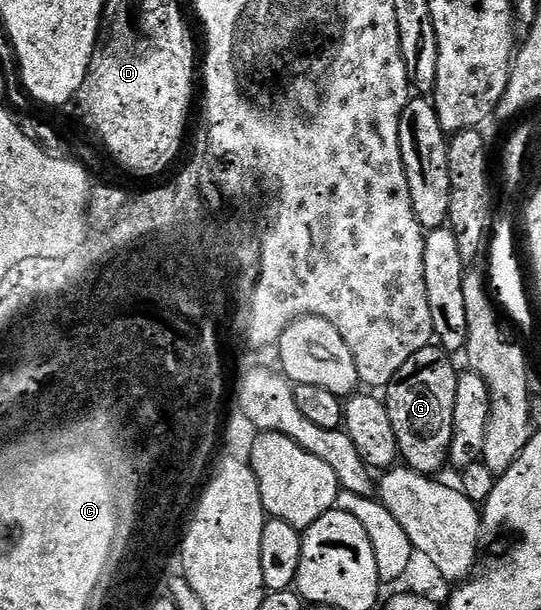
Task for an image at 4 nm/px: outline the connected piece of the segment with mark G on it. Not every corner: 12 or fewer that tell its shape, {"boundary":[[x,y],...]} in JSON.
{"boundary":[[432,345],[385,388],[399,459],[438,476],[460,372]]}

